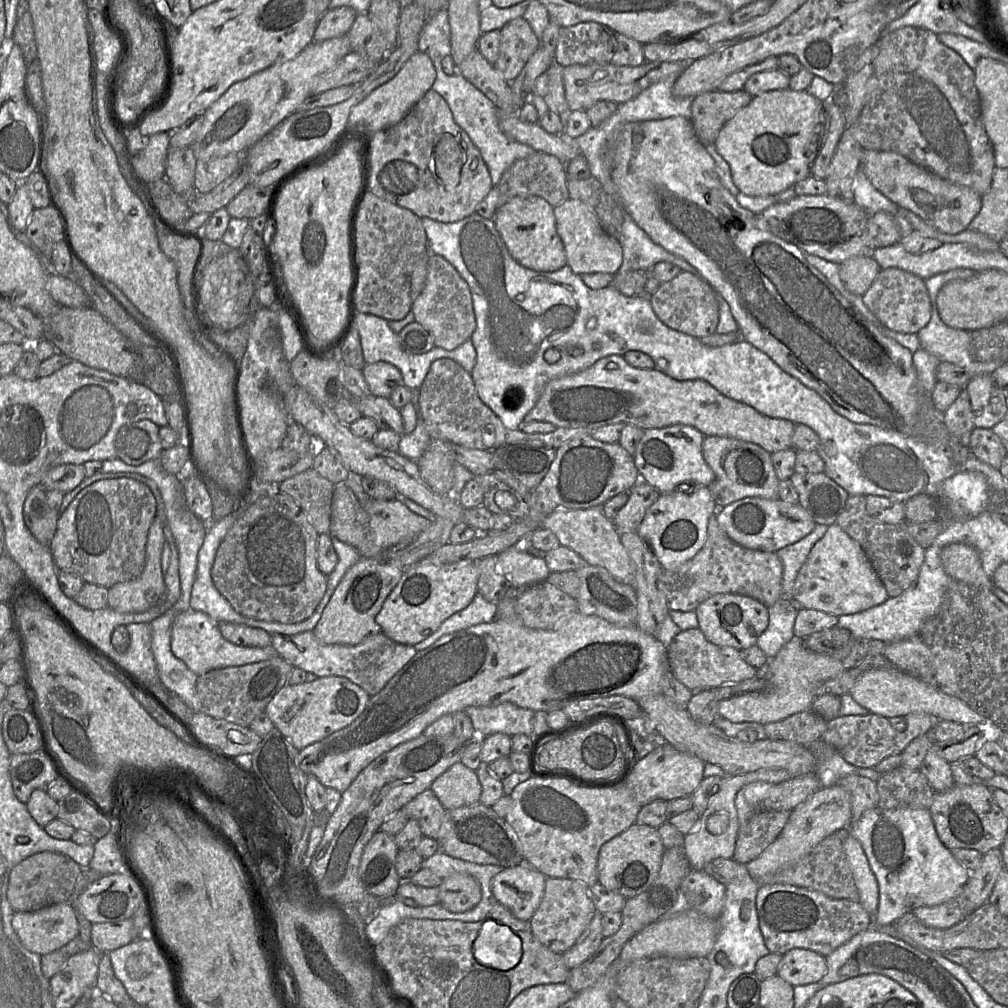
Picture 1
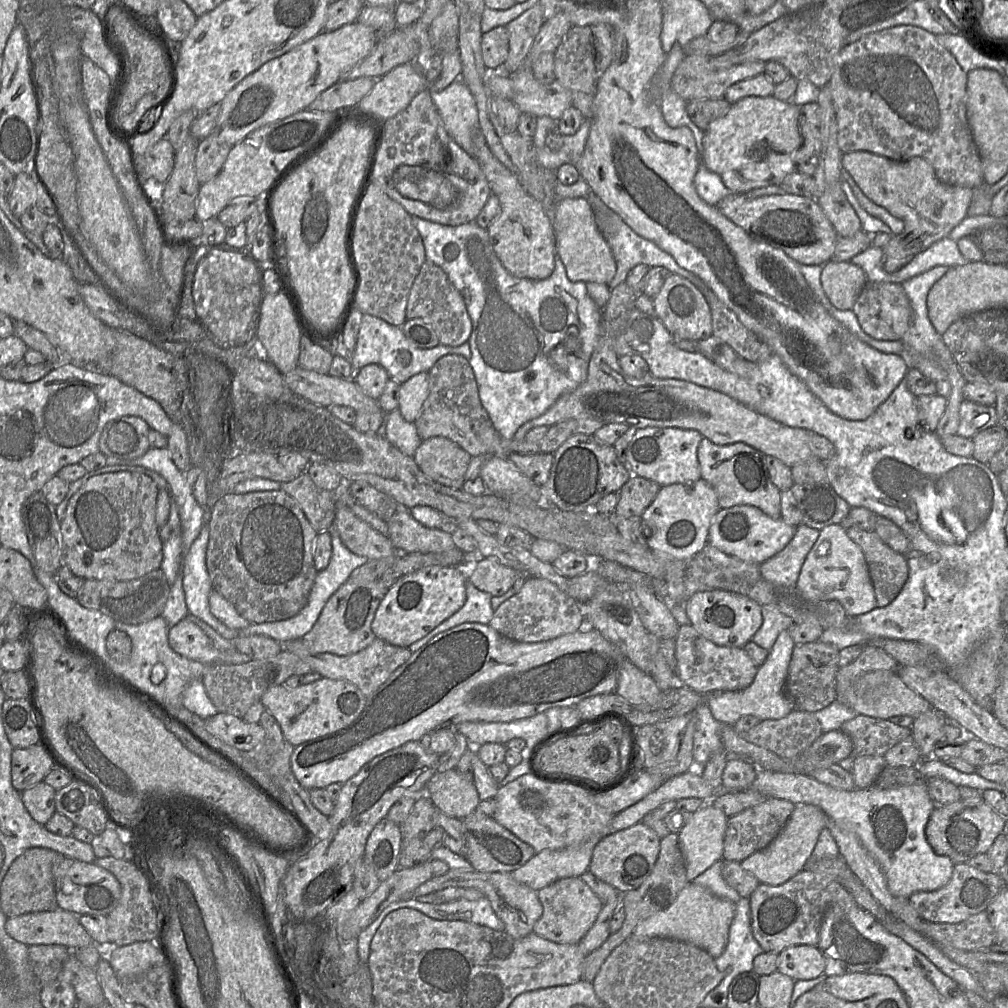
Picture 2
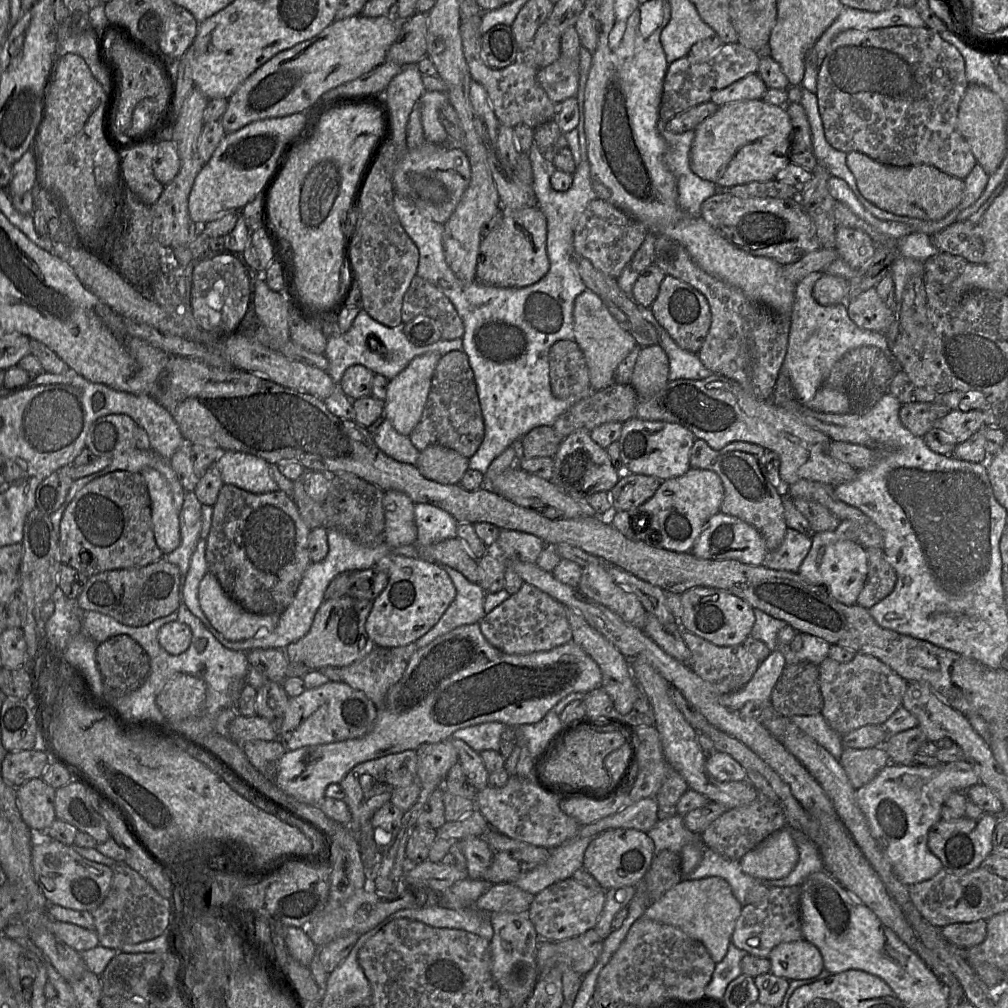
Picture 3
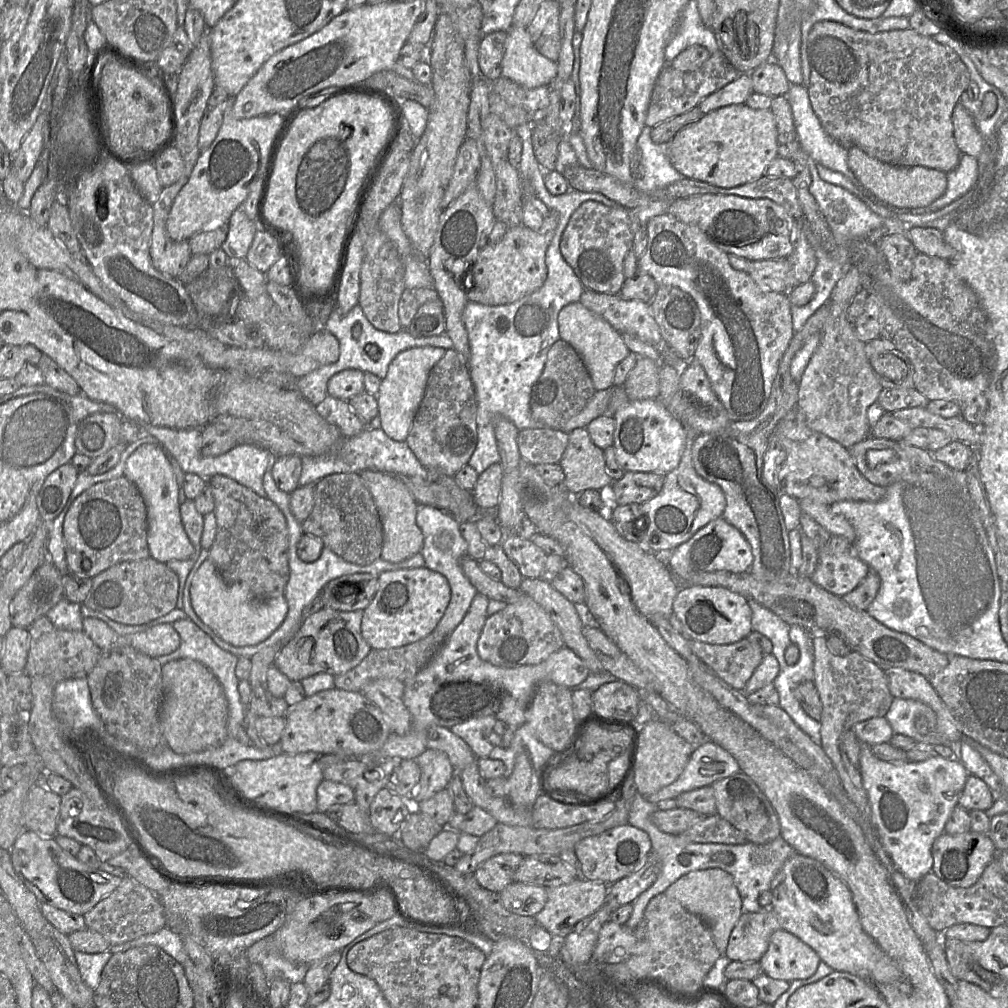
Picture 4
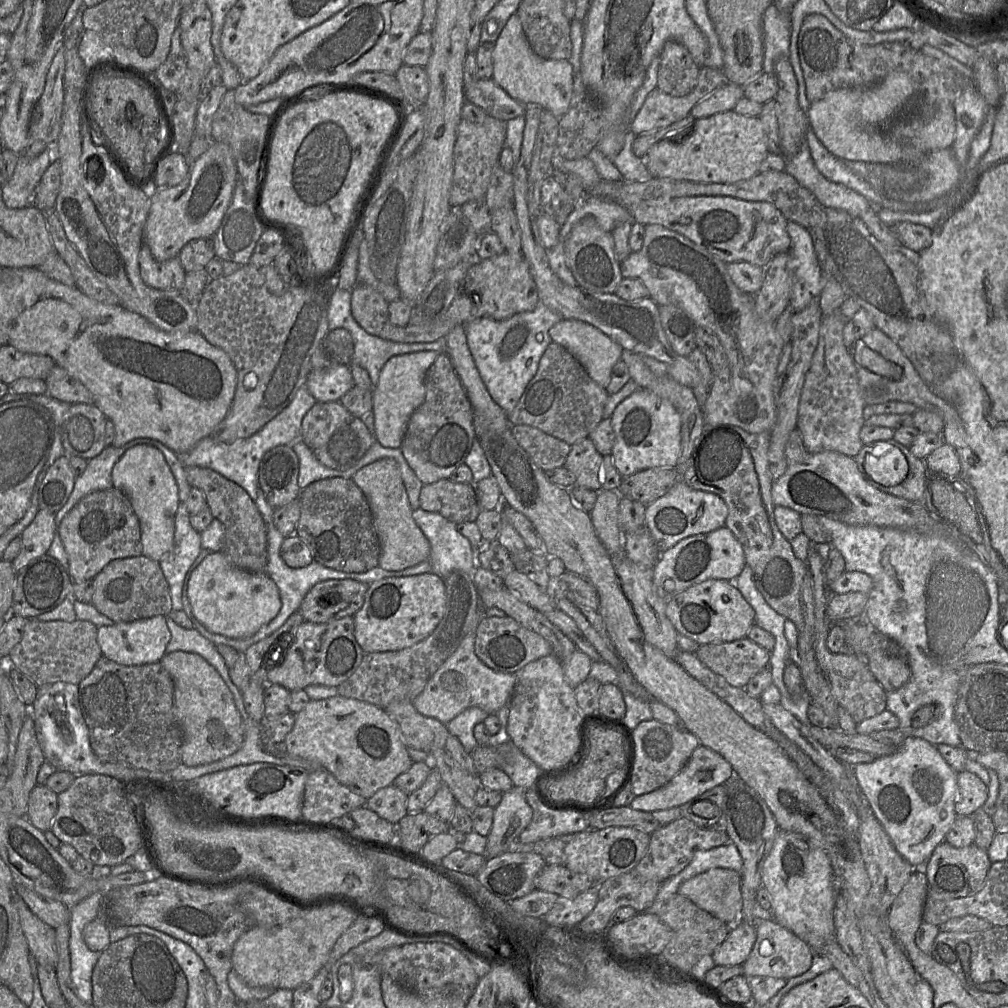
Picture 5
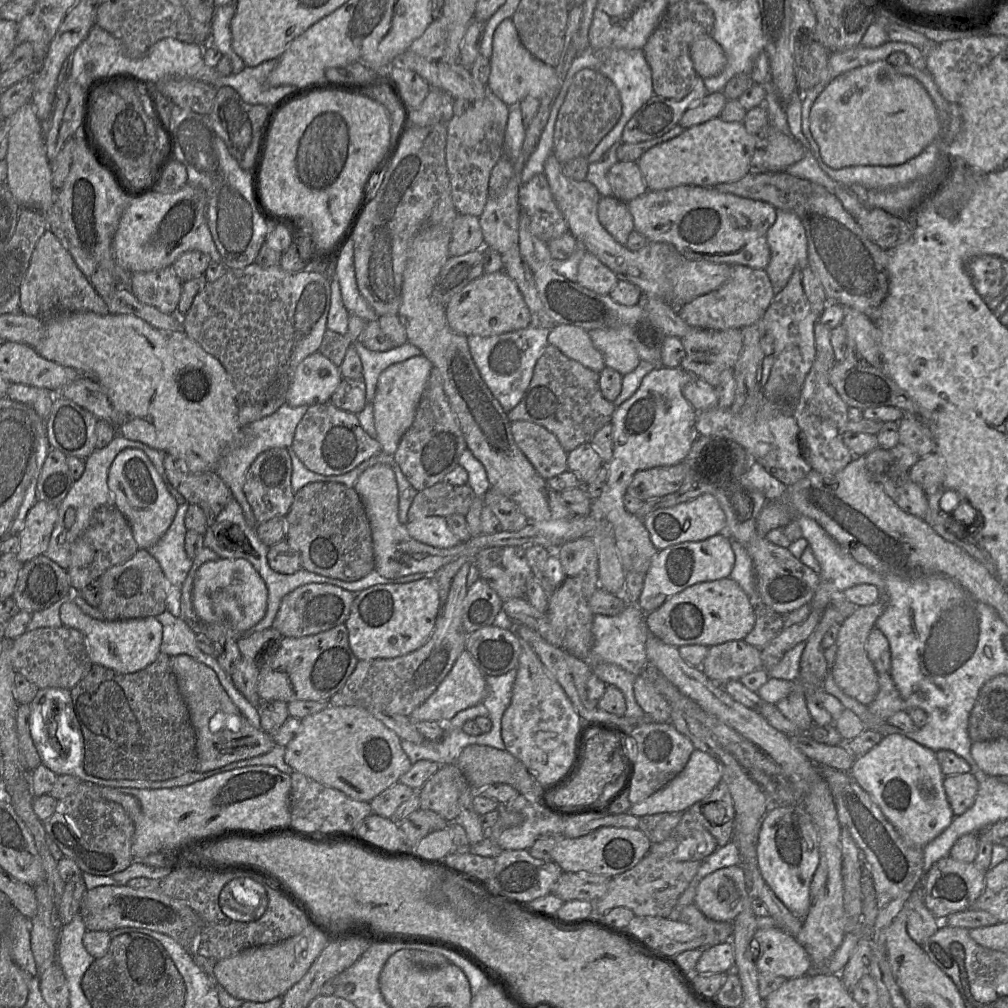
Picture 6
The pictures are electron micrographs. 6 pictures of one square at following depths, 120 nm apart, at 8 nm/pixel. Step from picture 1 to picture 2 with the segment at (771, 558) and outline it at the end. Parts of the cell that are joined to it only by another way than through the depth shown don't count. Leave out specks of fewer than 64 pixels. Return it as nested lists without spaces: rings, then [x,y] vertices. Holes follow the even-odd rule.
[[[707,544],[701,552],[689,560],[684,577],[685,601],[697,592],[709,590],[726,590],[746,596],[761,578],[760,564],[743,561]]]

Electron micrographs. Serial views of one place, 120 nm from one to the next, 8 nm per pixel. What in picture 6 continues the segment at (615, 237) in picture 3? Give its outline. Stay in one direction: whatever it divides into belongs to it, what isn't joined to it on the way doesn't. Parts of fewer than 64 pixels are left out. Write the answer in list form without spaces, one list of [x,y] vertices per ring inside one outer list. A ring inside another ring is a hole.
[[[586,251],[579,262],[576,282],[595,293],[607,295],[619,279],[595,255]]]

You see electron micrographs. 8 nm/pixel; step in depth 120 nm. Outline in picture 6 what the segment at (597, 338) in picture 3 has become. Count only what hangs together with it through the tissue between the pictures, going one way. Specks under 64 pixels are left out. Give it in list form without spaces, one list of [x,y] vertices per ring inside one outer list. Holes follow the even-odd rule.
[[[557,324],[550,331],[548,342],[596,373],[600,374],[606,367],[602,353],[594,347],[588,331],[581,327]]]

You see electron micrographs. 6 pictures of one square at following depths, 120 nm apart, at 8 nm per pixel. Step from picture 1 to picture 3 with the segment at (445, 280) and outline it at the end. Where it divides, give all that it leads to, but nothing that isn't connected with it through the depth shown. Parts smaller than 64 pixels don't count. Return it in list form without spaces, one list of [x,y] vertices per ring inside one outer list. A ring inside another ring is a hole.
[[[415,275],[404,294],[401,310],[403,324],[418,315],[436,320],[441,326],[441,338],[462,338],[464,326],[451,301],[430,282]]]

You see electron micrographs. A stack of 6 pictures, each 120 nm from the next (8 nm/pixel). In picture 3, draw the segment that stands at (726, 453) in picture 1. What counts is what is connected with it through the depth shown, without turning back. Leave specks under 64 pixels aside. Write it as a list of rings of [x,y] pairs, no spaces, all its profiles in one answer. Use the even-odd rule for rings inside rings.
[[[696,439],[690,451],[692,468],[715,472],[724,487],[720,511],[737,517],[755,527],[763,537],[769,552],[775,551],[783,542],[788,526],[785,520],[783,497],[771,484],[763,467],[766,449],[743,441],[734,441],[715,450],[705,440]]]

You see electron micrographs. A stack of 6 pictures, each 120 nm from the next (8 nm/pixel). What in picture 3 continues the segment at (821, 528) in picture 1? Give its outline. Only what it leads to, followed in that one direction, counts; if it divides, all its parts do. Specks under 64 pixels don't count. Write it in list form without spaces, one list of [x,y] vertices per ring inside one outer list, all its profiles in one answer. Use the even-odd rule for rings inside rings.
[[[788,528],[782,544],[769,552],[763,565],[774,570],[799,572],[812,545],[812,536]]]

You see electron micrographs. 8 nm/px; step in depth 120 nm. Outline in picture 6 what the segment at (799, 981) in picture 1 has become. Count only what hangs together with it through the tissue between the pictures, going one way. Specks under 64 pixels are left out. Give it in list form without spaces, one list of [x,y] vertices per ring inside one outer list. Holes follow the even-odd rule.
[[[781,928],[757,929],[752,951],[758,972],[792,979],[812,969],[811,959],[804,946]]]

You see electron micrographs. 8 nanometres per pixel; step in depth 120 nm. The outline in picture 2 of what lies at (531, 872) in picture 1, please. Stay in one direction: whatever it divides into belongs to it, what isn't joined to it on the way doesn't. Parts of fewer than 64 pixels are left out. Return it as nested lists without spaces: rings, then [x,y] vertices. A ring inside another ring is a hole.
[[[450,869],[441,876],[433,876],[418,886],[407,899],[415,899],[448,887],[476,888],[486,896],[497,917],[503,921],[504,932],[513,939],[522,938],[533,932],[535,922],[542,915],[543,907],[538,899],[537,891],[525,884],[517,882],[511,873],[478,872],[476,870]]]

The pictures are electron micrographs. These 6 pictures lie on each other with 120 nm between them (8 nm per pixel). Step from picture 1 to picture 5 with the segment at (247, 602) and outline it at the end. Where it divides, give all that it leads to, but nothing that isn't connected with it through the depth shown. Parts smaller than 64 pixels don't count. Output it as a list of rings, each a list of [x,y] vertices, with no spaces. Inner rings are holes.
[[[186,467],[187,481],[200,489],[213,517],[225,527],[225,543],[222,552],[230,563],[243,570],[263,573],[267,565],[267,529],[262,515],[249,494],[238,484],[218,472],[204,467]]]

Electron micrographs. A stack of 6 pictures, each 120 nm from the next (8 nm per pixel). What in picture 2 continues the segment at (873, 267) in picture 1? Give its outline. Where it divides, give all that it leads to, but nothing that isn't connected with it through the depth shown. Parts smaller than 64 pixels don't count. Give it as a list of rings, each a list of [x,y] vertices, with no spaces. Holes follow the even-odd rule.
[[[829,261],[820,276],[822,289],[830,303],[840,310],[852,310],[868,282],[864,270],[849,261]]]

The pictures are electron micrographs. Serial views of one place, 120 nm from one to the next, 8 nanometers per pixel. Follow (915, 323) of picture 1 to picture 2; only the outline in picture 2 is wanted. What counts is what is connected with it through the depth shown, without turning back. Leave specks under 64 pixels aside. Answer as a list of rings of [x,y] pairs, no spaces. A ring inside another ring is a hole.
[[[868,281],[853,308],[862,330],[870,337],[878,340],[900,340],[908,330],[911,321],[909,299],[899,283]]]

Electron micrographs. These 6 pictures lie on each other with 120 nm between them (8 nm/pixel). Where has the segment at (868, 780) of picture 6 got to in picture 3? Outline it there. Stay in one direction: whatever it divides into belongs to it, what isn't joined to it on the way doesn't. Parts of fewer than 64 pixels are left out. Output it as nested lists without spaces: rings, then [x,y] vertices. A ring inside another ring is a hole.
[[[967,761],[941,762],[934,767],[888,763],[870,782],[856,789],[856,799],[868,821],[871,834],[902,883],[910,886],[928,880],[943,869],[940,859],[927,846],[928,832],[941,819],[941,809],[949,794],[967,790],[978,782],[980,782],[978,775]]]

